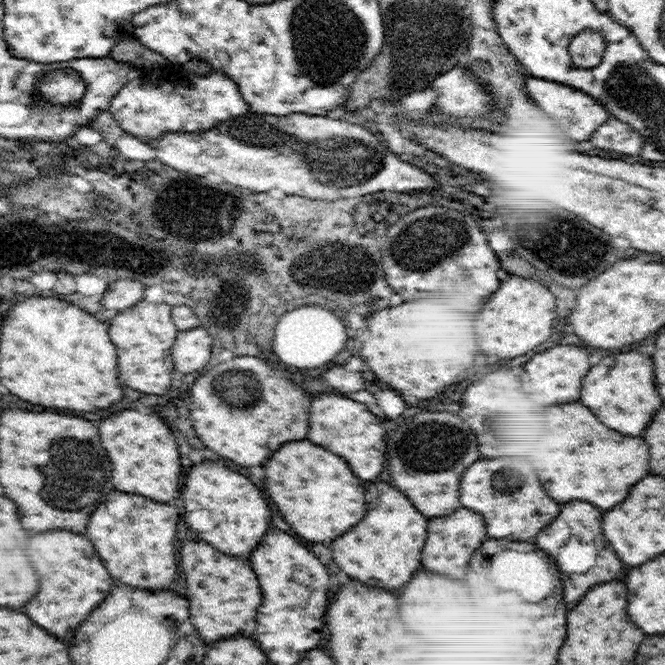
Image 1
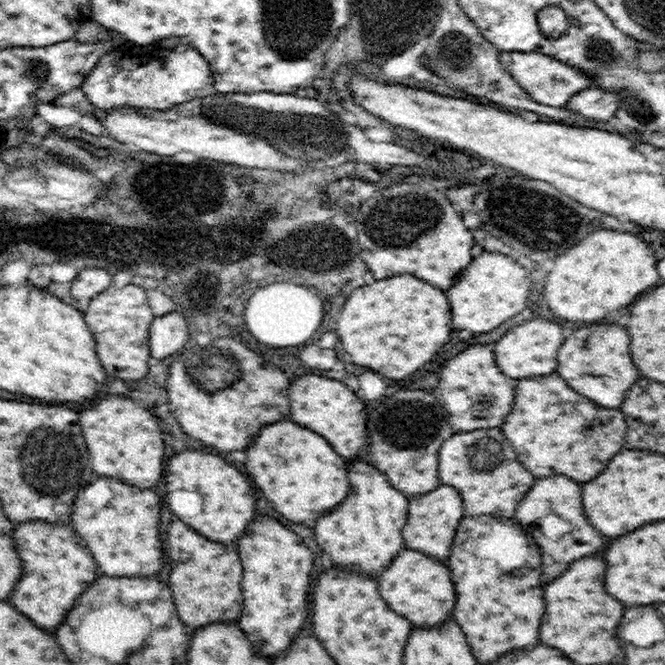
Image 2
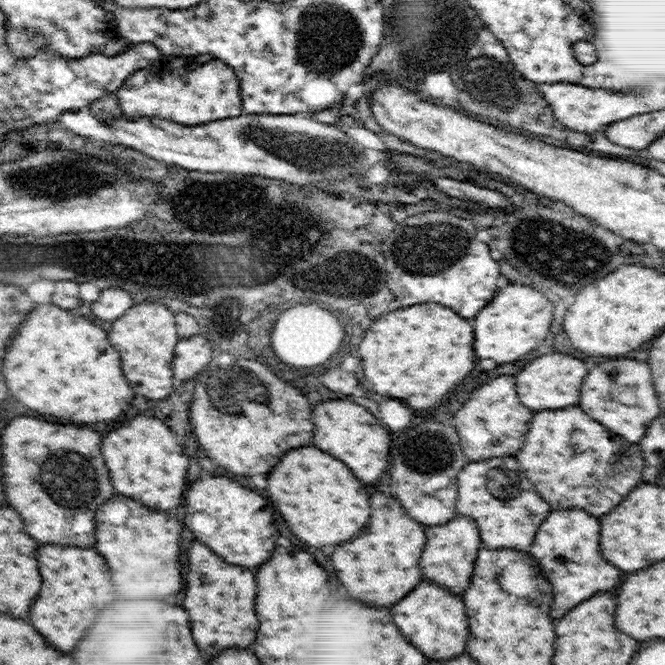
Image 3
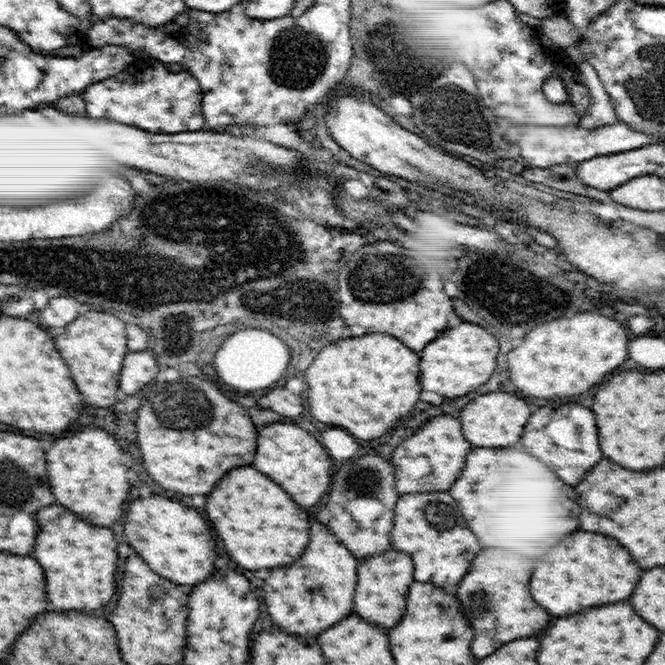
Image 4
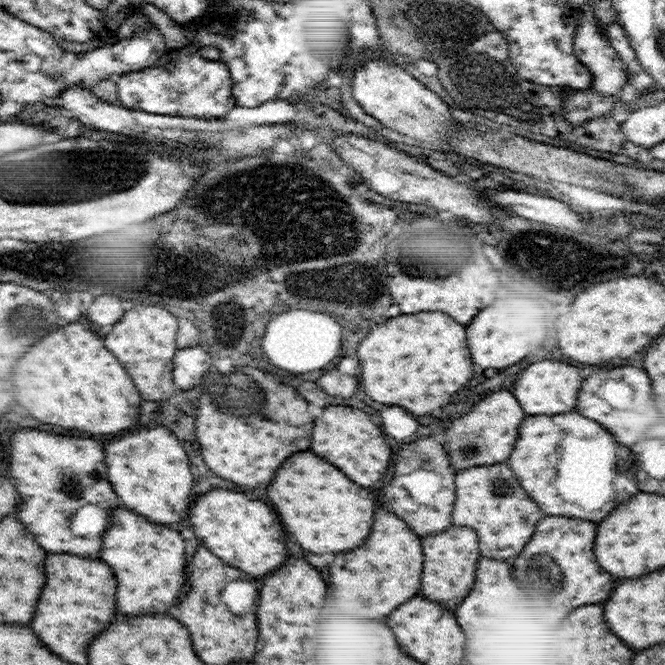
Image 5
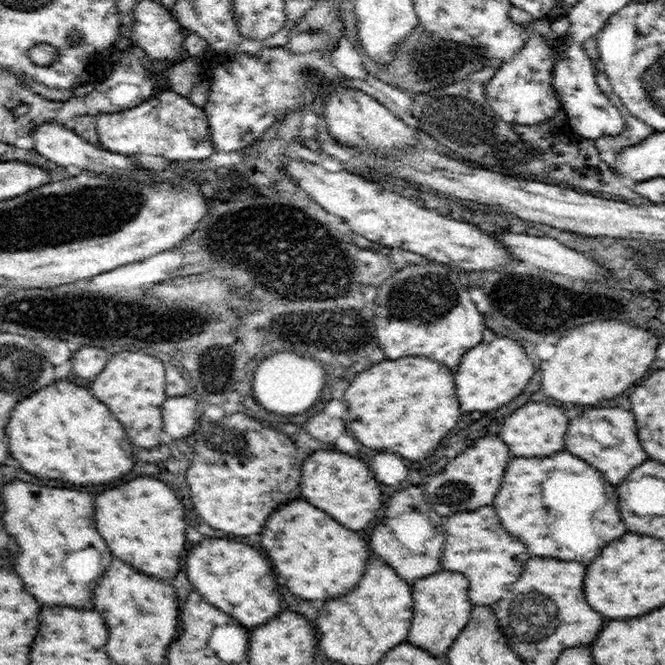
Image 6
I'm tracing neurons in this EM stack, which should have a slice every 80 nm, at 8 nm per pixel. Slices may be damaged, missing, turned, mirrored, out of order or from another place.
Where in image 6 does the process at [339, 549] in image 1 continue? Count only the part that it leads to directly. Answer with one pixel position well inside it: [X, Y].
[357, 631]

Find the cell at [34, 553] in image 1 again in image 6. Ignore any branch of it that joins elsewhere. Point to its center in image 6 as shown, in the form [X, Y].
[69, 655]

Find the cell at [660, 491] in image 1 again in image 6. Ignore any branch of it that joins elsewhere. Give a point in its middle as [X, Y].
[637, 574]

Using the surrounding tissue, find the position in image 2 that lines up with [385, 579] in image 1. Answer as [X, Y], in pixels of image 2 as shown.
[368, 555]

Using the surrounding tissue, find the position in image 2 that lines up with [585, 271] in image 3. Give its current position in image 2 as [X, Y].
[559, 241]

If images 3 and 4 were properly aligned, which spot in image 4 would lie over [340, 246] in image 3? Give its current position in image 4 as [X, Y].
[295, 267]

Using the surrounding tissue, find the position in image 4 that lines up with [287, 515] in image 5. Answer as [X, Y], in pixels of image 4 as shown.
[223, 532]

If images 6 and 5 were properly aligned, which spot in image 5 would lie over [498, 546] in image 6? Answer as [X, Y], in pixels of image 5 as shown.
[508, 507]

